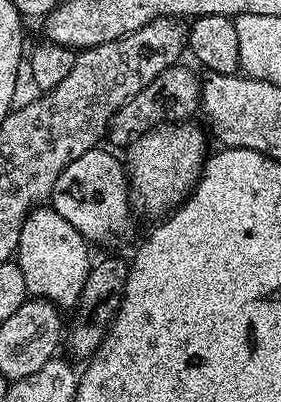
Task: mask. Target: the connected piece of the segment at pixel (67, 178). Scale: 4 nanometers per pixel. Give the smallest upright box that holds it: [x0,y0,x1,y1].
[51,148,129,244]

